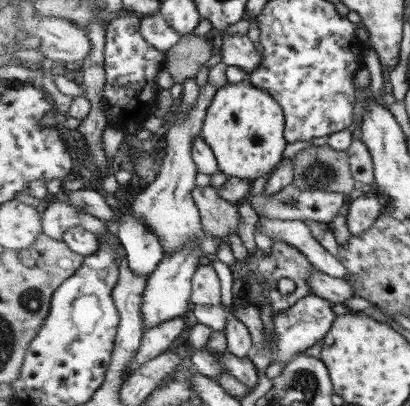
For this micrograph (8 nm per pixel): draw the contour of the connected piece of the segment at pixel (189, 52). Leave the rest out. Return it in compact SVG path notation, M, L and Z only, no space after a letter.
M189 33L166 52L166 70L171 74L173 82L183 85L187 79L197 76L199 68L211 60L214 52L207 36Z

